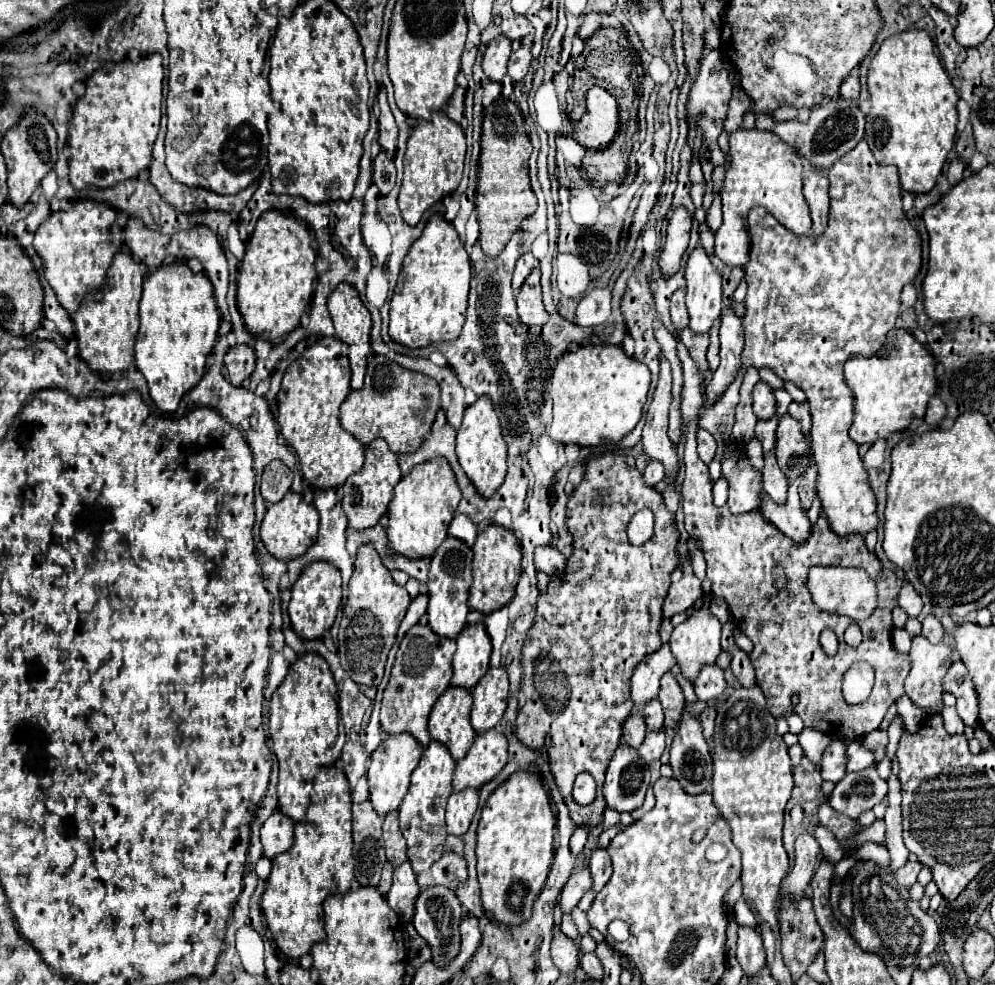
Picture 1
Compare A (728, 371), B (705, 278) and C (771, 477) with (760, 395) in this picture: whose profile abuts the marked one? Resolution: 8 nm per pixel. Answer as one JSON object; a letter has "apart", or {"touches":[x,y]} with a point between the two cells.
{"A":"apart","B":"apart","C":"apart"}

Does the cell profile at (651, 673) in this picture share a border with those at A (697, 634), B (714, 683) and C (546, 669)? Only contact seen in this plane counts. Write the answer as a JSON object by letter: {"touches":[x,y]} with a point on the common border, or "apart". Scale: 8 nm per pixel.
{"A":{"touches":[673,655]},"B":"apart","C":{"touches":[632,674]}}

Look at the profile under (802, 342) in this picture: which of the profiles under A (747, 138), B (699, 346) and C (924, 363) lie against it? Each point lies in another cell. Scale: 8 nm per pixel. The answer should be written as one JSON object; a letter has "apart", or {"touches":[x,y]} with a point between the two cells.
{"A":{"touches":[775,220]},"B":"apart","C":{"touches":[851,390]}}

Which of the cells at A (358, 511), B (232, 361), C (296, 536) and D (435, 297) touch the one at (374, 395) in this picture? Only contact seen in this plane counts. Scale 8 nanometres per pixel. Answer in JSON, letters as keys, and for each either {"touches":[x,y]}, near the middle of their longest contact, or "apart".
{"A":{"touches":[385,442]},"B":"apart","C":"apart","D":"apart"}

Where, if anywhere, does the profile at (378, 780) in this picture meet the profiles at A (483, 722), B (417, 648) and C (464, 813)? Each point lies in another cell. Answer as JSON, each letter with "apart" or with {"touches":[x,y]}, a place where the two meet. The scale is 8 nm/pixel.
{"A":"apart","B":{"touches":[408,733]},"C":"apart"}

